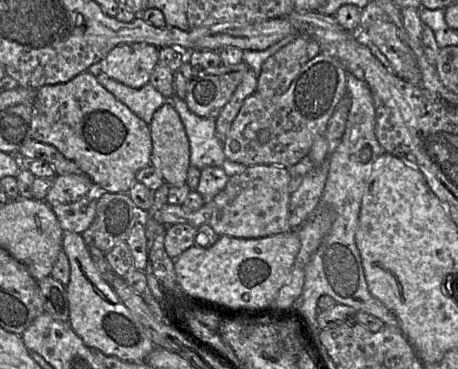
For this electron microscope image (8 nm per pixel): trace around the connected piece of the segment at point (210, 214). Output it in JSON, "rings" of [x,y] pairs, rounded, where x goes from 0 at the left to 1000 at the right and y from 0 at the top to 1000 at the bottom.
{"rings":[[[603,447],[544,450],[531,469],[502,480],[491,509],[434,569],[417,572],[397,556],[362,553],[334,580],[334,593],[360,612],[415,607],[434,618],[439,610],[456,610],[478,640],[526,648],[557,648],[622,631],[638,623],[631,607],[633,488],[635,477],[624,453]]]}

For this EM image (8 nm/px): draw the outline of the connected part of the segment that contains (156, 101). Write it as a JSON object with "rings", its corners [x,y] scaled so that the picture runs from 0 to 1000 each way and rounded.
{"rings":[[[225,195],[210,206],[210,214],[258,274],[273,282],[323,339],[330,333],[336,304],[367,274],[328,225],[303,241],[290,241],[236,209]]]}

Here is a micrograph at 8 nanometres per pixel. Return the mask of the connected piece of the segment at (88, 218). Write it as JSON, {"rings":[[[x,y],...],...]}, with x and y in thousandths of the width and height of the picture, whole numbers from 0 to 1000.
{"rings":[[[212,523],[194,526],[162,550],[114,558],[140,629],[179,634],[210,583]]]}

